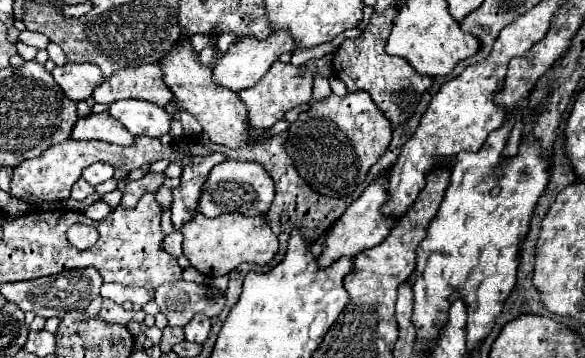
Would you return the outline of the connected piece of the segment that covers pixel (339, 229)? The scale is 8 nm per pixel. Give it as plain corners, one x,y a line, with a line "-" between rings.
380,175
380,179
376,179
376,183
372,183
348,209
346,213
336,221
336,225
326,233
326,239
322,243
322,251
318,257
318,267
326,269
330,267
334,261
342,259
342,257
354,257
364,249
376,247
378,243
382,243
382,239
390,233
390,229
396,225
396,219
392,217
384,217
380,213
382,205
388,201
388,189
386,189
386,175

